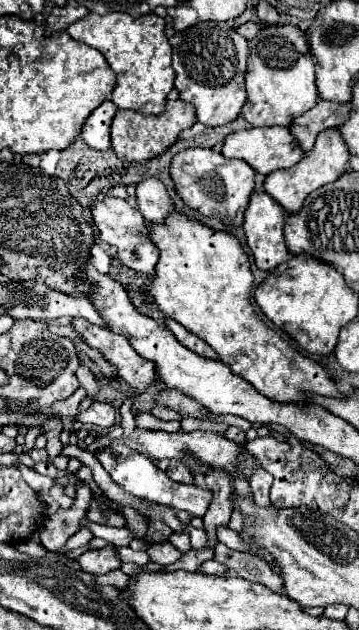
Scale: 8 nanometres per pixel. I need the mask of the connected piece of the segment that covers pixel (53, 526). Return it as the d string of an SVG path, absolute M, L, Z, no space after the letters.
M78 479L75 488L75 503L67 511L45 515L45 519L43 519L43 525L39 529L39 537L41 537L41 543L45 545L47 551L57 553L67 543L67 539L83 527L81 521L85 519L85 511L89 509L92 492L80 479Z

